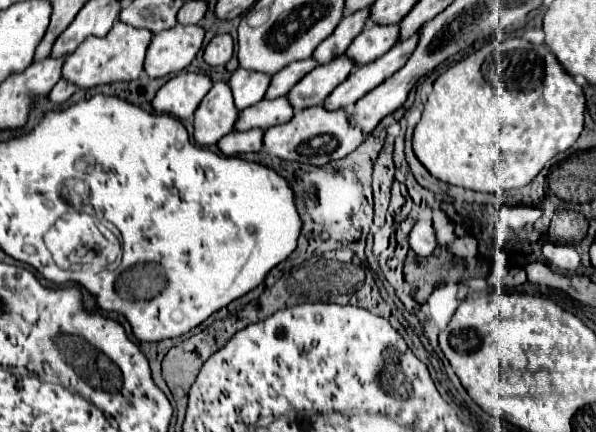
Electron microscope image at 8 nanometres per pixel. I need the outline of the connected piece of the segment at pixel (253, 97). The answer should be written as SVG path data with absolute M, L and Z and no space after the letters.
M236 69L236 73L230 77L230 89L234 97L234 105L242 111L250 107L252 103L258 103L264 99L266 87L270 85L270 75L262 75L260 71L246 71Z

